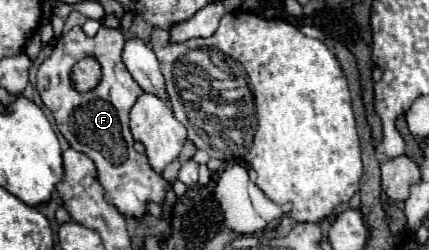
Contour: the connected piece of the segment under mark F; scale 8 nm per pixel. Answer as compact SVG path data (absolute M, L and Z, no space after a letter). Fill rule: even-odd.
M104 23L94 37L88 37L82 27L74 27L54 45L52 55L40 65L36 79L38 93L44 105L52 111L58 131L72 149L88 155L94 161L98 181L106 189L106 199L114 203L120 213L140 217L146 211L148 201L162 203L166 181L150 169L146 155L140 155L134 149L134 137L128 129L128 109L132 109L142 89L122 63L122 47L124 35L118 29L106 27ZM86 57L94 57L102 65L102 81L94 89L78 93L72 83L72 67ZM130 183L134 183L132 189L128 189Z

